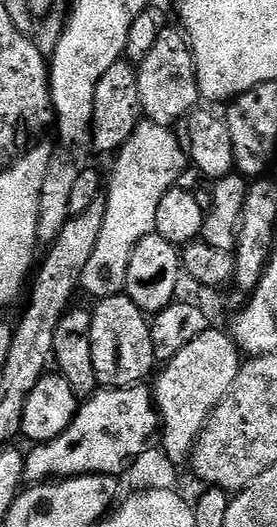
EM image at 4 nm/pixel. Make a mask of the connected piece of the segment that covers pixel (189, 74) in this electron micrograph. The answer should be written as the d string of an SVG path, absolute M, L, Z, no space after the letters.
M163 27L156 39L156 43L152 43L152 51L148 51L148 55L144 55L144 59L137 62L136 65L140 103L142 104L145 120L155 121L158 125L167 127L177 126L176 123L178 120L181 122L187 114L198 109L200 105L198 80L196 79L196 63L190 50L190 43L186 40L186 34L182 32L181 28L173 28Z

